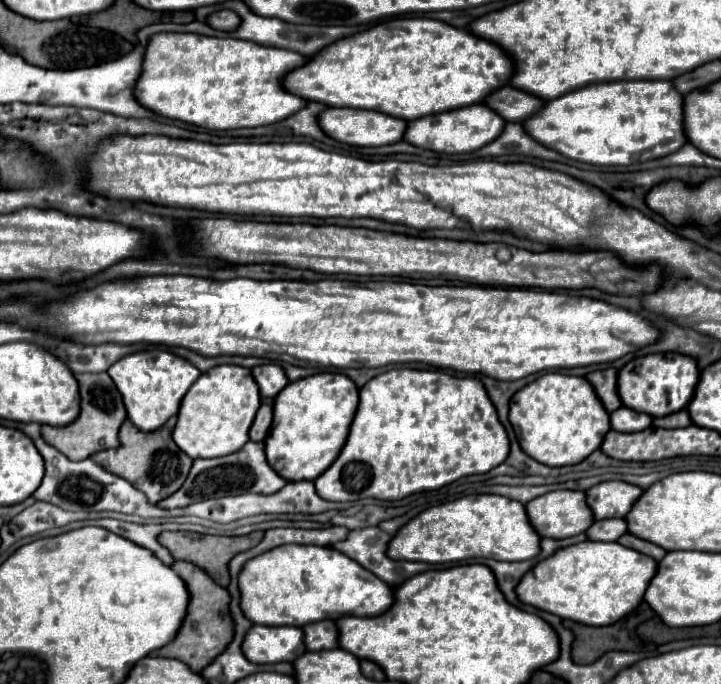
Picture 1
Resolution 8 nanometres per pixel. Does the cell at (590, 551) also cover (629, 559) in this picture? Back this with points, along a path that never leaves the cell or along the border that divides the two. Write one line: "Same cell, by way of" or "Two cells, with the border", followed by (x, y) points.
Same cell, by way of (620, 553)

